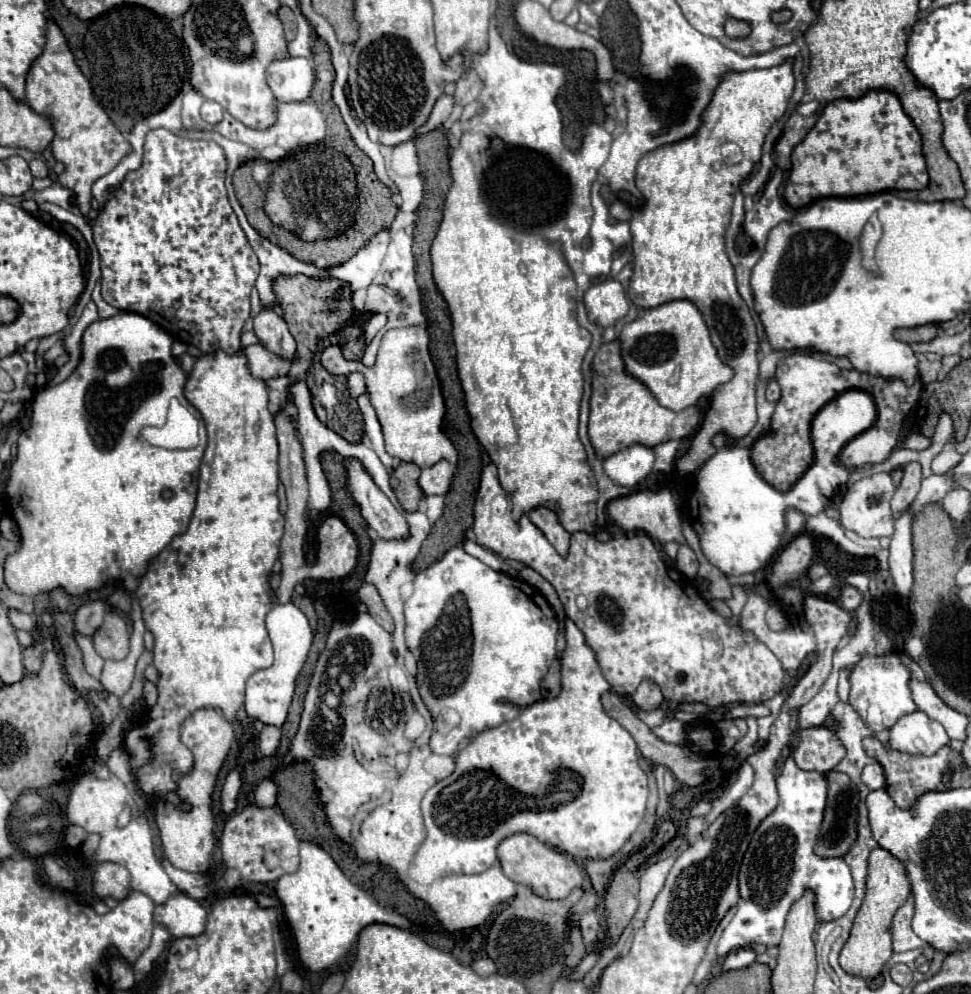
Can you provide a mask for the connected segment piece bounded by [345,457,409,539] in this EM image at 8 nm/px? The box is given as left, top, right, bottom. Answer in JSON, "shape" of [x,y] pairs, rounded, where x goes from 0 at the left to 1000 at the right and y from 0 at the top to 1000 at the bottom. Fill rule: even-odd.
{"shape":[[[355,462],[357,490],[372,512],[374,522],[380,530],[388,534],[394,542],[413,542],[421,538],[421,528],[417,520],[407,512],[399,498],[386,488],[382,478],[374,472],[370,462]]]}

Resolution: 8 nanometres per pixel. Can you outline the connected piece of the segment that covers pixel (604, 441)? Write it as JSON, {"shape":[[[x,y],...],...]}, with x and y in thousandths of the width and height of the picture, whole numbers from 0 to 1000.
{"shape":[[[623,345],[611,359],[609,365],[611,385],[609,385],[609,415],[607,415],[607,442],[617,462],[625,462],[629,456],[644,452],[646,448],[658,446],[666,450],[675,450],[679,446],[691,442],[712,440],[722,426],[722,418],[718,420],[716,409],[708,409],[699,415],[681,409],[668,391],[644,375],[637,345]]]}

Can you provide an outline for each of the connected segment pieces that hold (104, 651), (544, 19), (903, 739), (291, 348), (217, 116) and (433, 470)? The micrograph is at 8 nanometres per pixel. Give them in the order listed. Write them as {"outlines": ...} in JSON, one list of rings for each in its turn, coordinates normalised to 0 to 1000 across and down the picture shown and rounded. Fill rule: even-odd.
{"outlines":[[[[116,615],[108,621],[106,629],[96,639],[98,655],[106,663],[127,663],[133,657],[133,633],[131,627]]],[[[535,1],[532,5],[530,5],[530,21],[532,21],[532,25],[535,25],[535,29],[541,33],[541,35],[547,35],[553,43],[557,43],[557,45],[567,45],[567,47],[574,47],[574,49],[584,49],[584,51],[590,51],[590,49],[605,49],[605,51],[609,51],[611,55],[613,55],[613,59],[615,59],[615,73],[617,73],[617,79],[619,81],[629,81],[629,77],[631,77],[631,63],[629,63],[629,59],[627,59],[627,51],[625,51],[625,47],[617,41],[617,39],[611,39],[611,37],[607,37],[605,33],[598,33],[598,31],[594,31],[592,27],[586,27],[586,25],[582,25],[582,23],[576,23],[576,21],[572,21],[570,17],[567,17],[567,13],[557,5],[557,3],[553,3],[553,1]]],[[[951,715],[936,717],[928,721],[918,731],[916,749],[922,756],[959,760],[965,758],[971,749],[977,749],[977,741],[969,727],[957,723]]],[[[271,311],[261,323],[261,333],[263,333],[267,345],[275,353],[279,353],[285,359],[291,359],[296,363],[304,361],[304,355],[306,355],[304,341],[298,335],[298,329],[291,323],[291,319],[287,319],[283,313]]],[[[211,102],[211,104],[207,106],[207,118],[209,118],[213,124],[221,126],[221,124],[226,124],[226,122],[230,120],[230,108],[228,108],[226,104],[221,104],[221,102]]],[[[450,464],[448,468],[434,474],[432,488],[438,498],[458,498],[464,482],[468,479],[469,470],[462,464]]]]}

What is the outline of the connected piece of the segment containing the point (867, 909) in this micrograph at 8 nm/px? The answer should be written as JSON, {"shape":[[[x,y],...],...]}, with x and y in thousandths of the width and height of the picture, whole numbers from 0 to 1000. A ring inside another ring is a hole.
{"shape":[[[901,852],[895,860],[895,880],[893,880],[893,898],[889,904],[889,910],[885,912],[885,919],[881,921],[876,941],[872,949],[866,955],[864,971],[883,983],[903,983],[909,975],[909,971],[916,967],[920,959],[918,951],[918,927],[922,916],[934,906],[938,898],[936,884],[932,878],[932,870],[913,854]]]}

